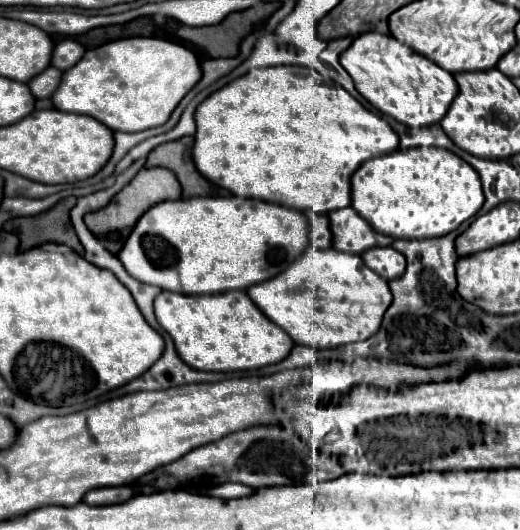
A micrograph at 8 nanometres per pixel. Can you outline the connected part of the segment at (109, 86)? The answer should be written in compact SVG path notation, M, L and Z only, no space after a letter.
M127 37L89 49L75 67L63 73L61 85L57 87L51 99L55 109L59 111L89 115L105 123L111 131L135 133L163 125L171 117L179 101L199 83L199 77L203 77L201 65L187 47L159 37Z

